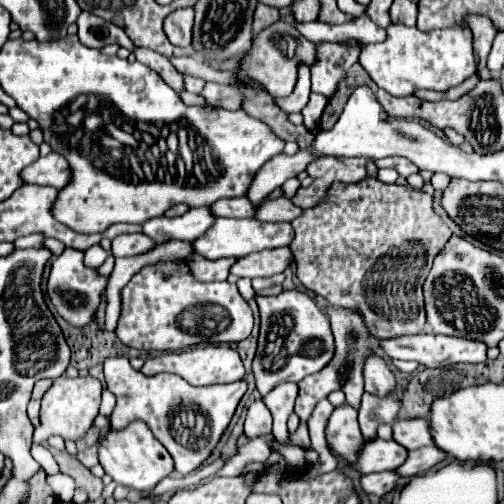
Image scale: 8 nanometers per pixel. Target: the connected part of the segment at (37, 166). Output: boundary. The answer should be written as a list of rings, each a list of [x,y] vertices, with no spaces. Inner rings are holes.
[[[52,151],[50,155],[40,157],[32,165],[28,165],[24,173],[20,173],[20,177],[24,177],[24,183],[28,185],[50,185],[62,189],[70,179],[70,169],[66,159]]]

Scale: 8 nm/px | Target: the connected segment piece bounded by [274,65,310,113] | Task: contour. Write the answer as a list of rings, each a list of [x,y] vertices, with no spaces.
[[[300,65],[294,93],[290,93],[288,97],[282,97],[282,99],[274,99],[274,101],[286,113],[296,113],[296,111],[302,111],[302,107],[308,103],[308,95],[310,95],[310,67]]]

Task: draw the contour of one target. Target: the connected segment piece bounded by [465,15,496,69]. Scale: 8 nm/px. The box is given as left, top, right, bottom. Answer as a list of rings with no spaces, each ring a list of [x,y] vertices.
[[[467,15],[465,20],[473,33],[473,49],[476,55],[478,69],[486,67],[486,57],[490,53],[492,41],[496,37],[496,29],[492,25],[492,19],[482,15]]]

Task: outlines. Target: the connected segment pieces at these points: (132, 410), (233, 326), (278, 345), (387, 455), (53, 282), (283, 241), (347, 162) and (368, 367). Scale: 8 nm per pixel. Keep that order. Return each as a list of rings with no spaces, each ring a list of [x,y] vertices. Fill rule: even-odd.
[[[114,357],[104,361],[104,375],[106,375],[106,387],[116,395],[116,407],[110,415],[110,425],[114,431],[120,431],[128,427],[132,421],[144,421],[150,425],[150,431],[154,437],[168,449],[168,453],[174,459],[174,467],[178,473],[188,475],[194,469],[198,469],[212,453],[216,443],[220,441],[224,429],[228,427],[238,401],[246,393],[246,381],[236,381],[228,385],[210,385],[210,387],[192,387],[182,377],[172,373],[158,373],[158,375],[144,375],[142,371],[132,369],[130,361],[126,357]],[[178,413],[194,413],[196,427],[184,427],[178,441],[172,435],[174,417]]]
[[[158,263],[144,267],[122,289],[122,313],[116,325],[116,337],[134,349],[146,351],[180,351],[200,343],[232,343],[242,341],[252,331],[252,311],[238,293],[238,287],[228,281],[198,283],[190,277],[188,269],[176,263]]]
[[[288,289],[280,295],[256,295],[254,297],[260,309],[260,335],[258,349],[252,361],[252,373],[256,389],[260,393],[272,391],[284,381],[298,383],[306,375],[318,373],[334,357],[334,339],[328,317],[316,307],[310,295]]]
[[[382,439],[366,441],[362,445],[362,449],[356,453],[354,463],[348,463],[334,449],[330,449],[330,453],[338,459],[340,467],[352,467],[352,469],[360,471],[362,475],[376,473],[376,471],[392,471],[392,469],[400,467],[408,455],[408,451],[402,445],[398,445],[396,441],[382,441]]]
[[[66,247],[62,251],[62,255],[54,257],[54,265],[52,265],[50,277],[48,277],[48,299],[62,319],[66,319],[72,327],[82,329],[82,327],[90,325],[92,321],[96,321],[96,311],[98,311],[102,295],[106,291],[108,279],[110,277],[100,275],[98,269],[84,265],[82,251]]]
[[[216,219],[216,225],[204,233],[204,237],[198,237],[192,241],[194,253],[200,253],[202,257],[210,259],[222,259],[222,257],[244,257],[254,251],[262,249],[276,249],[284,247],[292,241],[292,227],[290,223],[262,223],[254,219]]]
[[[318,157],[308,165],[308,175],[314,177],[314,183],[304,191],[304,197],[292,197],[294,205],[302,209],[312,207],[324,195],[326,187],[332,181],[354,183],[366,177],[366,159],[364,157]]]
[[[372,353],[364,359],[364,383],[366,383],[364,389],[368,393],[380,395],[380,397],[396,389],[394,373],[388,369],[386,361],[378,353]]]

